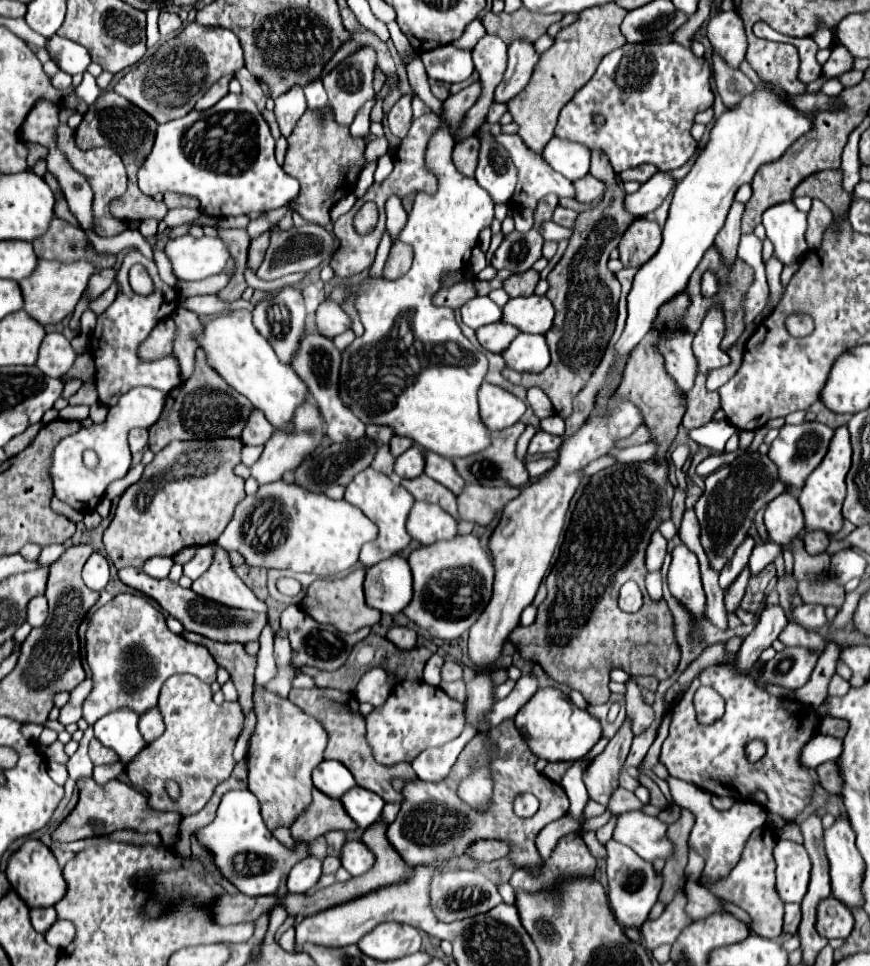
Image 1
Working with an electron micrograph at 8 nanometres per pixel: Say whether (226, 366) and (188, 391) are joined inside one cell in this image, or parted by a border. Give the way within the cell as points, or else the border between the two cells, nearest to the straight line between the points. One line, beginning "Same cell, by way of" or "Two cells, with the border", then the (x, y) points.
Two cells, with the border (199, 348), (205, 351), (208, 365), (213, 367), (226, 380), (226, 383), (229, 383), (239, 394), (247, 397), (255, 408)

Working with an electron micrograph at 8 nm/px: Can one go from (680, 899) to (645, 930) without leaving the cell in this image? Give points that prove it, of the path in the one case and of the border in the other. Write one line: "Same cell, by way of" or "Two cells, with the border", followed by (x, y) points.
Same cell, by way of (649, 934)

